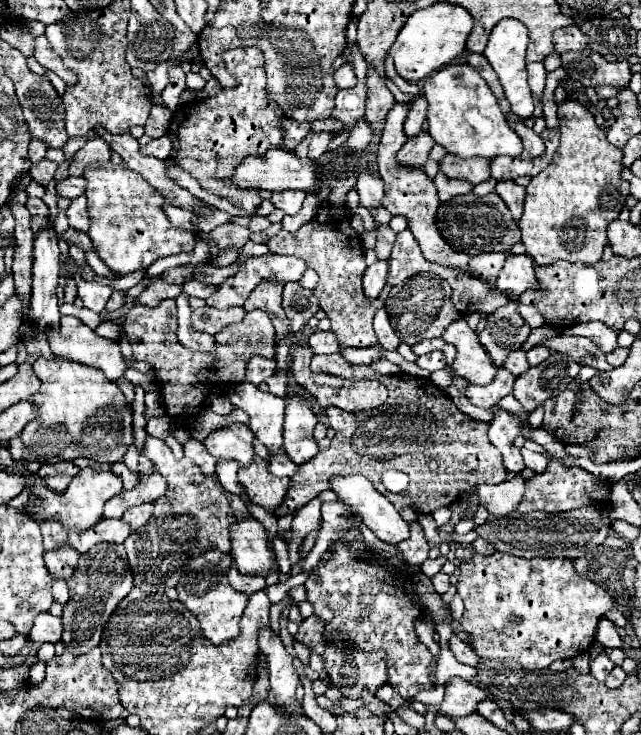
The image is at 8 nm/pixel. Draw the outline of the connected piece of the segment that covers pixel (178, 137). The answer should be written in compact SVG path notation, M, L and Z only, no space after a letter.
M230 49L222 55L222 61L226 63L226 69L236 77L238 85L234 89L222 89L218 95L204 101L186 103L174 113L168 129L168 137L174 145L170 159L174 159L194 179L198 179L206 191L226 197L230 203L246 211L254 211L262 201L260 191L238 189L230 185L230 175L246 153L264 155L268 149L282 145L282 129L278 129L278 121L284 115L264 91L266 73L260 49Z

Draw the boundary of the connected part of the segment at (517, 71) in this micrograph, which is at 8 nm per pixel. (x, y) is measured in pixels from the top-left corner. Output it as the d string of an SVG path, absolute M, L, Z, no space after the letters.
M502 19L492 29L492 33L488 37L488 45L484 49L484 57L488 59L488 63L496 71L496 75L498 75L498 79L502 83L504 95L510 101L512 113L522 117L522 119L530 117L532 111L534 111L532 93L530 93L530 87L528 87L528 81L526 81L526 59L524 59L526 45L528 45L528 31L526 31L526 27L522 27L522 23L518 23L516 19Z

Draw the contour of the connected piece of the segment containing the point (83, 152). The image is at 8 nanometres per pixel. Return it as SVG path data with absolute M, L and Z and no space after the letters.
M94 137L94 139L88 139L86 145L74 155L70 167L68 167L68 173L72 177L80 177L84 167L90 165L90 163L96 163L96 161L110 161L110 147L104 139L100 137Z

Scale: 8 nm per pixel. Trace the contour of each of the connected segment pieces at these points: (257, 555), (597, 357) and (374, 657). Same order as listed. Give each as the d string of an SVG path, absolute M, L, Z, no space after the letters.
M238 519L232 527L232 559L242 575L266 577L274 565L266 547L266 529L256 519Z
M556 335L552 339L542 341L540 345L548 347L556 353L570 355L578 365L591 366L599 372L610 372L614 367L606 361L606 354L586 337L570 337L570 335Z
M330 645L322 657L326 663L326 673L330 675L330 683L338 687L344 697L358 699L362 687L366 687L370 693L376 693L382 683L388 683L384 651L364 653L360 649L338 649Z

